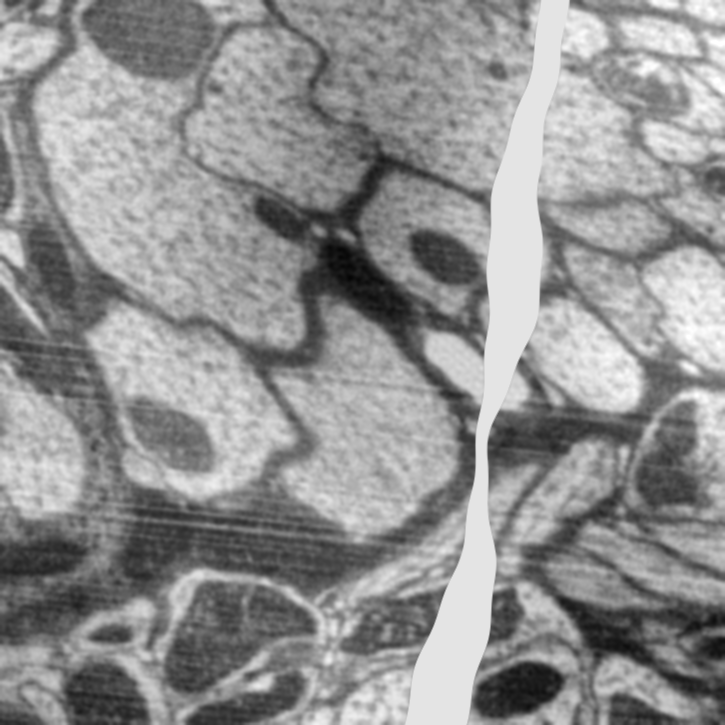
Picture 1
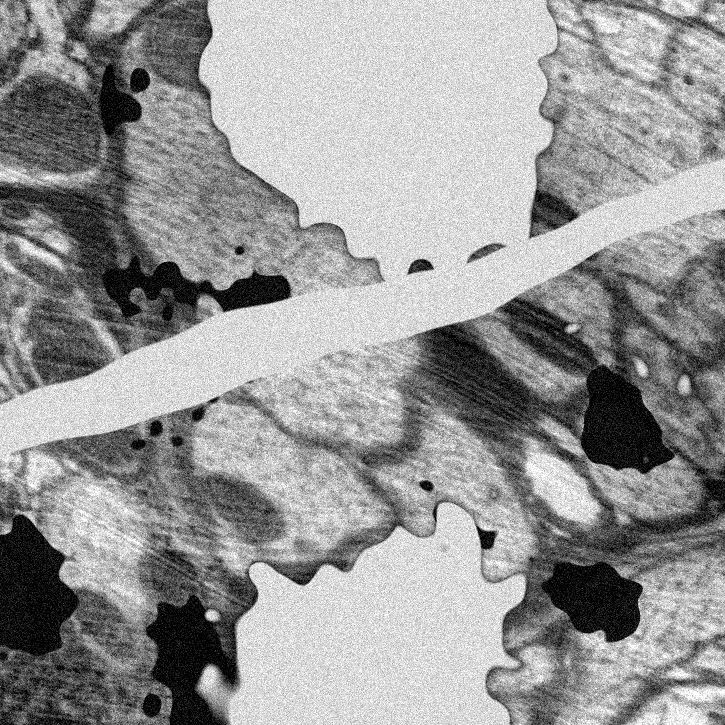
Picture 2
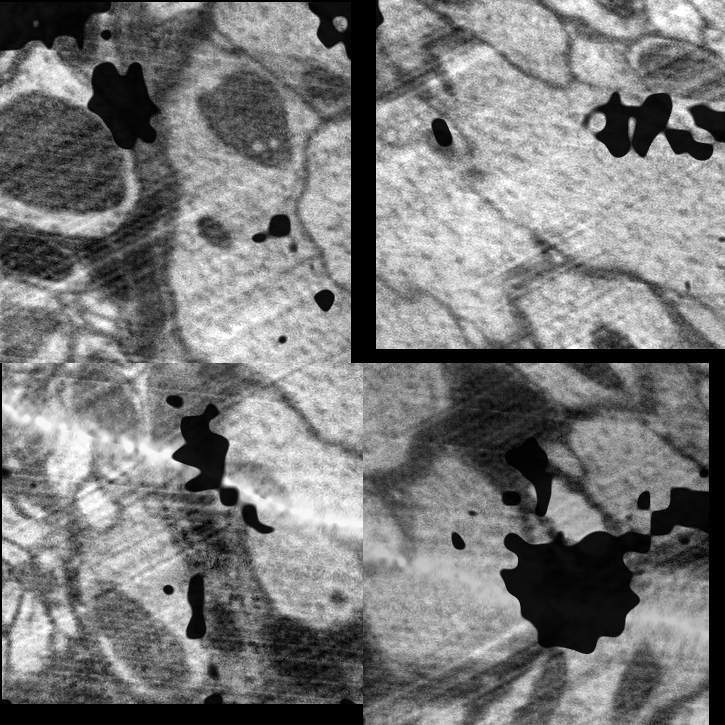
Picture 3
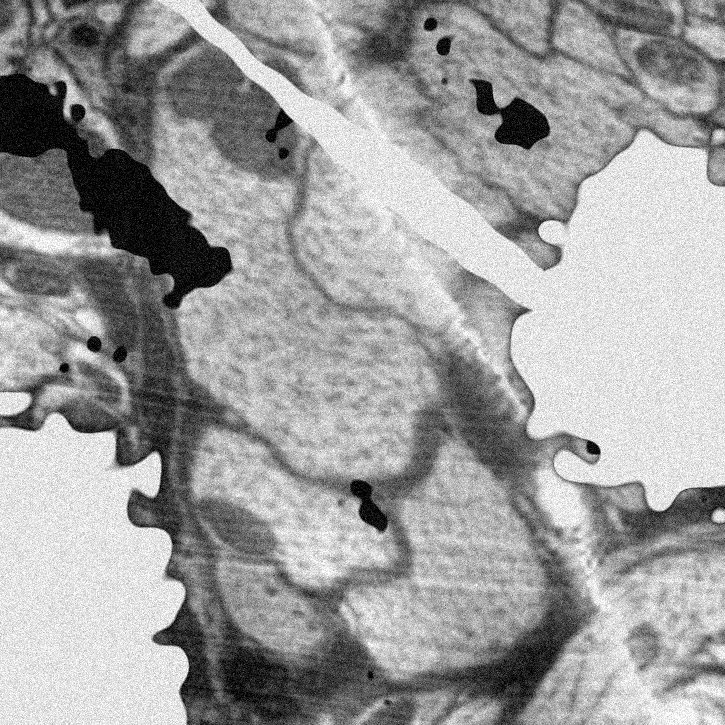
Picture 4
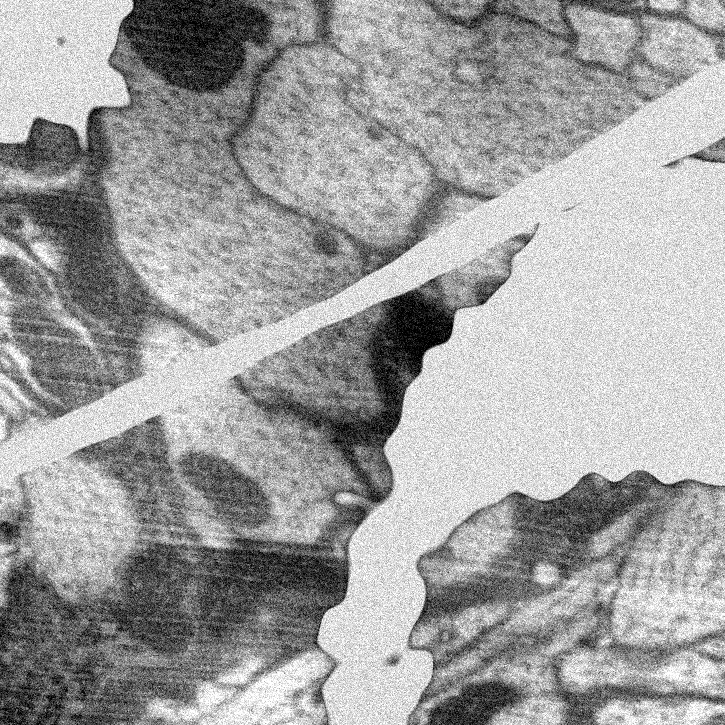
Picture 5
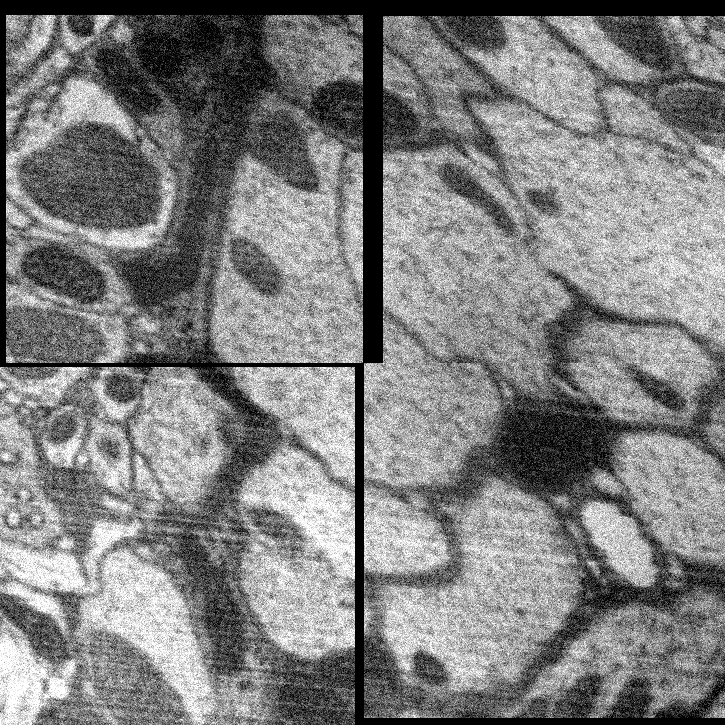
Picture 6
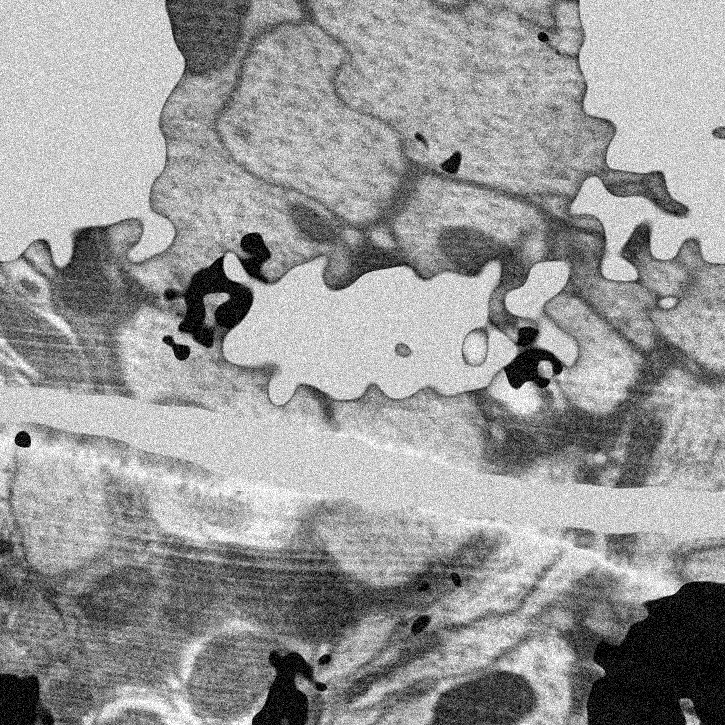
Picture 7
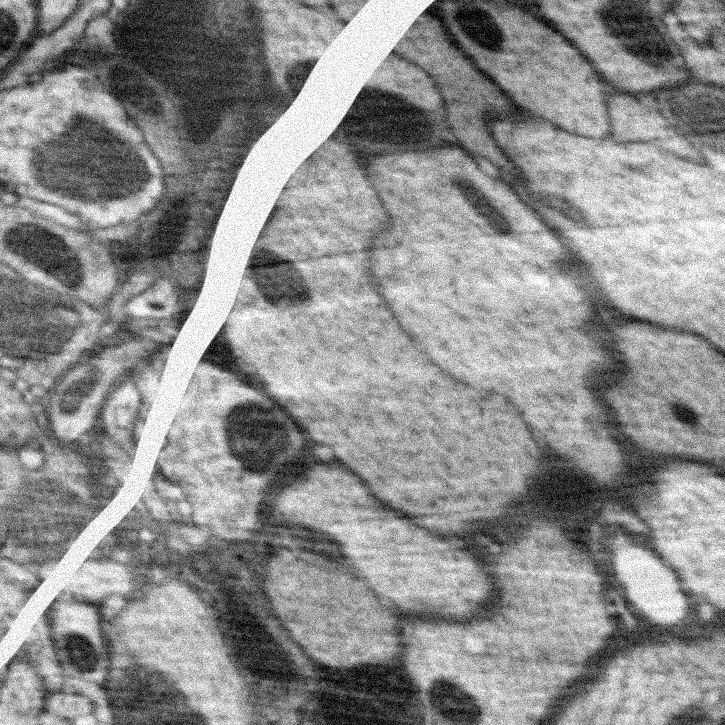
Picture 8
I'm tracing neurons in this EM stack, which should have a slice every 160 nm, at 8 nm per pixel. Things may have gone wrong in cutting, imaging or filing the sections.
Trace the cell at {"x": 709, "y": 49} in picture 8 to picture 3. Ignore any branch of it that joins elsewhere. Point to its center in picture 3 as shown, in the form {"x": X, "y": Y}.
{"x": 669, "y": 11}

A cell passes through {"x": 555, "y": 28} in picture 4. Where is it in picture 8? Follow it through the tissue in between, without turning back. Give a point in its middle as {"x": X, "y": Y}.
{"x": 630, "y": 121}

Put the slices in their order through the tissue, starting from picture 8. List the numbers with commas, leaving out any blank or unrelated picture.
8, 6, 3, 4, 2, 5, 7, 1

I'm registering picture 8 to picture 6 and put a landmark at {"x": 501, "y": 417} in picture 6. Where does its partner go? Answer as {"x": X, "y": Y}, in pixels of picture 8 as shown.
{"x": 512, "y": 432}

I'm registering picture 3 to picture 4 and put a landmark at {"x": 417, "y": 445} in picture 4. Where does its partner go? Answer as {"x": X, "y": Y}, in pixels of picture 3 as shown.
{"x": 394, "y": 424}

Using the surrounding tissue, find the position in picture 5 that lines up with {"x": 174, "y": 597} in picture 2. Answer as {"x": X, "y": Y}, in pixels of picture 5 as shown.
{"x": 172, "y": 587}

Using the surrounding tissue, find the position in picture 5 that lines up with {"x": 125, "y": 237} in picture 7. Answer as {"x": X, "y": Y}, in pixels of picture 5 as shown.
{"x": 121, "y": 229}

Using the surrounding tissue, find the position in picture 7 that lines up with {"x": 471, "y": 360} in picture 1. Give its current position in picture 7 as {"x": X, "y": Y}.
{"x": 480, "y": 338}

